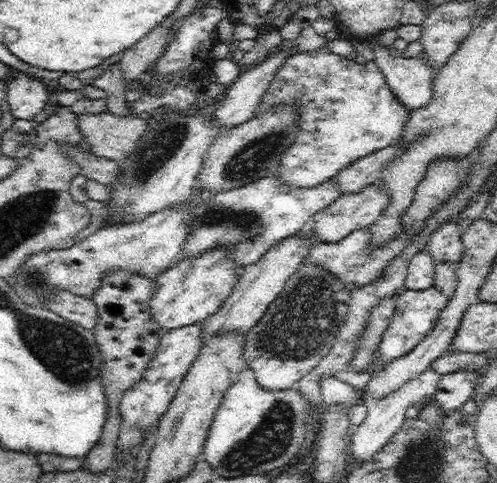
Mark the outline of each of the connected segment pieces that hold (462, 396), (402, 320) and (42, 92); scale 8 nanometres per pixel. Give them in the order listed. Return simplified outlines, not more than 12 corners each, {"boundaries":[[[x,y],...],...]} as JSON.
{"boundaries":[[[480,374],[441,375],[434,394],[446,414],[460,410]],[[434,286],[397,296],[373,367],[408,354],[448,301]],[[14,70],[6,100],[14,118],[31,120],[48,100],[48,80]]]}

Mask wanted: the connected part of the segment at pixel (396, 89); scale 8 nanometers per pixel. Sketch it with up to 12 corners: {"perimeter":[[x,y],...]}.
{"perimeter":[[366,36],[376,64],[410,111],[426,106],[437,70],[420,54],[393,57]]}

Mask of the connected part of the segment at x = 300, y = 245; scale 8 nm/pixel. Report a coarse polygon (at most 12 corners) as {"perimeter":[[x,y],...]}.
{"perimeter":[[311,226],[244,266],[202,326],[245,335],[321,241]]}

